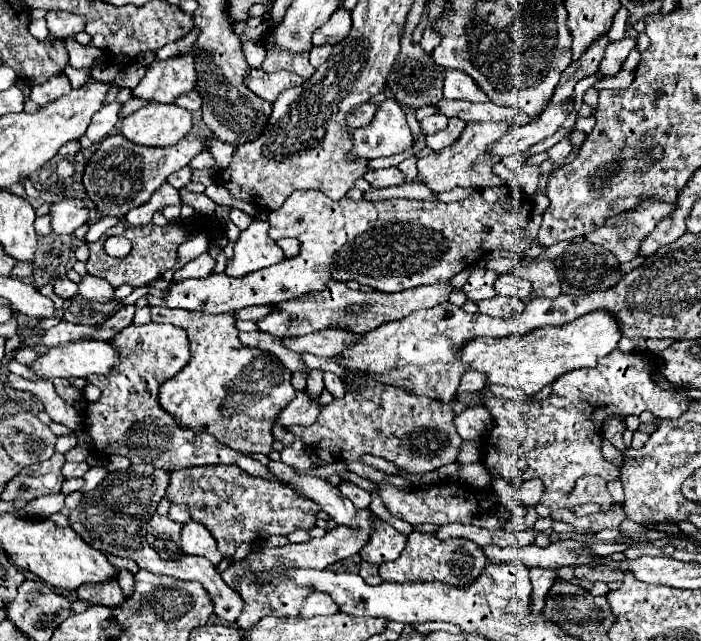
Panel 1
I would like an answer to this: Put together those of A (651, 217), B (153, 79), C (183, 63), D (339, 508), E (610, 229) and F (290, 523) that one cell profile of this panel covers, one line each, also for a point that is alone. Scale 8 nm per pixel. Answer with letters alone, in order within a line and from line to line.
A E
B C
D
F

